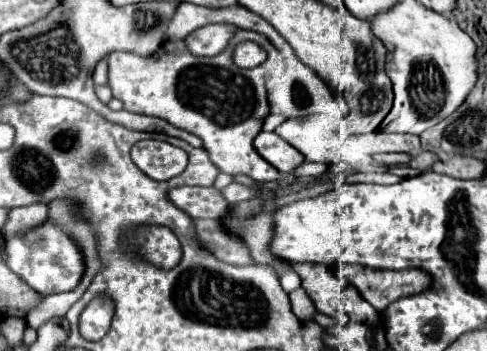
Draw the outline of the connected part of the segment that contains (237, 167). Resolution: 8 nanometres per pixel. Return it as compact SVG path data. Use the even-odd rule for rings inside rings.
M236 31L234 37L230 39L230 45L226 51L214 57L196 57L188 51L184 41L174 41L174 43L162 43L154 55L148 57L138 57L134 53L110 53L108 55L108 85L112 89L112 95L124 103L124 109L130 113L140 113L140 115L150 115L150 117L160 117L168 121L170 125L184 129L188 133L198 135L204 141L204 149L210 155L210 161L224 173L230 175L248 175L250 179L256 181L280 181L282 175L268 163L264 161L252 141L254 137L262 131L262 123L270 113L268 99L266 99L266 79L270 75L270 69L274 67L274 61L278 57L278 51L274 45L264 37L254 31ZM238 41L254 41L262 49L266 49L268 59L254 69L240 69L232 63L232 51Z

